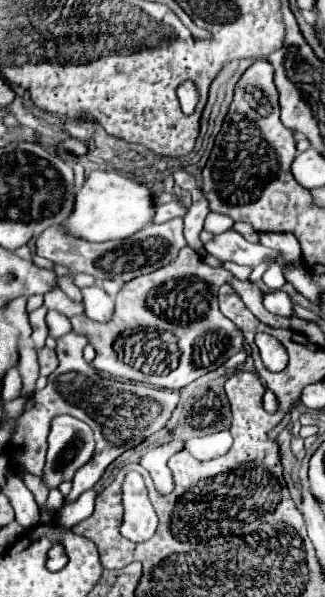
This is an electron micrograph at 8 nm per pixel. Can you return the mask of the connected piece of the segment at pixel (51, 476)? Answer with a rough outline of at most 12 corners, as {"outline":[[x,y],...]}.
{"outline":[[69,416],[51,424],[49,488],[73,480],[95,450],[93,430]]}

